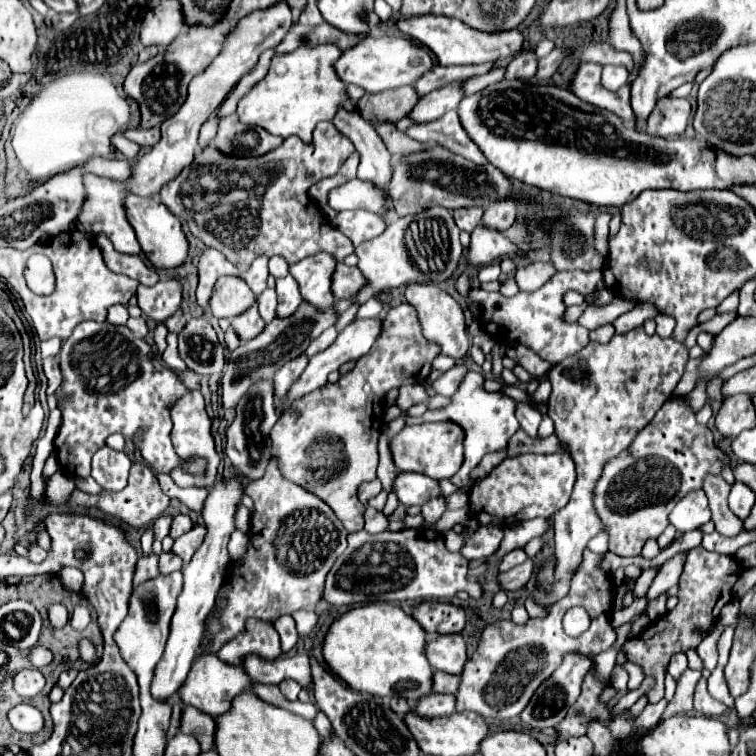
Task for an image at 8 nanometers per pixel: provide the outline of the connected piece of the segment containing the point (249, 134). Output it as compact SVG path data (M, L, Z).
M237 115L221 119L217 137L213 139L213 147L221 153L233 153L235 157L261 157L281 143L281 137L275 137L261 127L241 125Z

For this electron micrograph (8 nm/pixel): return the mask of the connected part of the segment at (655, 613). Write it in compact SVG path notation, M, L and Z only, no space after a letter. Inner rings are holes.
M661 595L659 599L655 599L655 601L651 601L647 605L647 615L649 615L651 621L657 619L657 617L661 617L665 613L665 599L667 599L667 595Z

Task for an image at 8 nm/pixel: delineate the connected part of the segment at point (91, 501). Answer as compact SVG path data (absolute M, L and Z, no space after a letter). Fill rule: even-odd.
M137 463L131 467L131 475L129 475L129 485L119 491L119 493L111 493L111 491L103 491L97 497L91 497L79 489L75 489L71 501L67 503L69 507L99 507L103 513L109 515L117 515L119 519L127 521L133 527L147 527L153 519L161 517L165 513L165 509L169 507L169 497L161 491L157 475L153 473L153 469L145 463Z

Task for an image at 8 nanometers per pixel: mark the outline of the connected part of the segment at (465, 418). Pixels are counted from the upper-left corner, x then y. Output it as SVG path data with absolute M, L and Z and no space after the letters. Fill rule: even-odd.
M467 371L467 375L463 377L463 381L459 383L457 393L451 397L449 405L439 407L439 409L429 409L429 411L425 411L425 415L421 415L421 419L425 423L453 421L453 423L461 425L461 429L465 431L465 439L463 439L465 459L463 459L461 469L449 479L459 489L467 489L469 487L469 473L471 473L471 469L475 469L479 465L479 461L483 459L483 455L505 449L509 437L519 429L519 421L515 417L517 403L511 397L507 397L505 393L487 393L483 388L484 381L485 379L481 373ZM461 407L473 407L473 409L465 409L463 411Z

